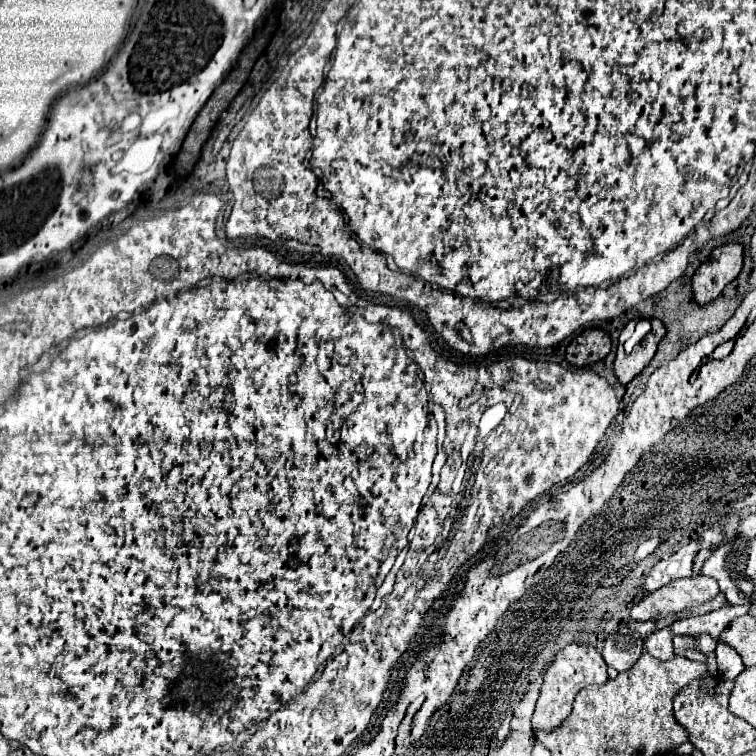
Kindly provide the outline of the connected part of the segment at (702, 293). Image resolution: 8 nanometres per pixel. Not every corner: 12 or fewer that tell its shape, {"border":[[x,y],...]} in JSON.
{"border":[[718,246],[692,276],[696,304],[704,306],[740,274],[744,248]]}

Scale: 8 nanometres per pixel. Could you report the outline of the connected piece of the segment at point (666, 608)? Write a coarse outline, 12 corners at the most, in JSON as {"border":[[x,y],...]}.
{"border":[[680,578],[630,610],[636,622],[712,602],[714,578]]}

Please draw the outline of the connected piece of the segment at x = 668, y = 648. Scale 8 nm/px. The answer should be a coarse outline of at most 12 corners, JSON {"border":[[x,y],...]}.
{"border":[[656,630],[644,640],[648,654],[658,660],[676,656],[672,632]]}

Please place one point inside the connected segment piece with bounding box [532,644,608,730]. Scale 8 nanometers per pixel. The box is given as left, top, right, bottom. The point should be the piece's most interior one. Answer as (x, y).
(576, 666)

